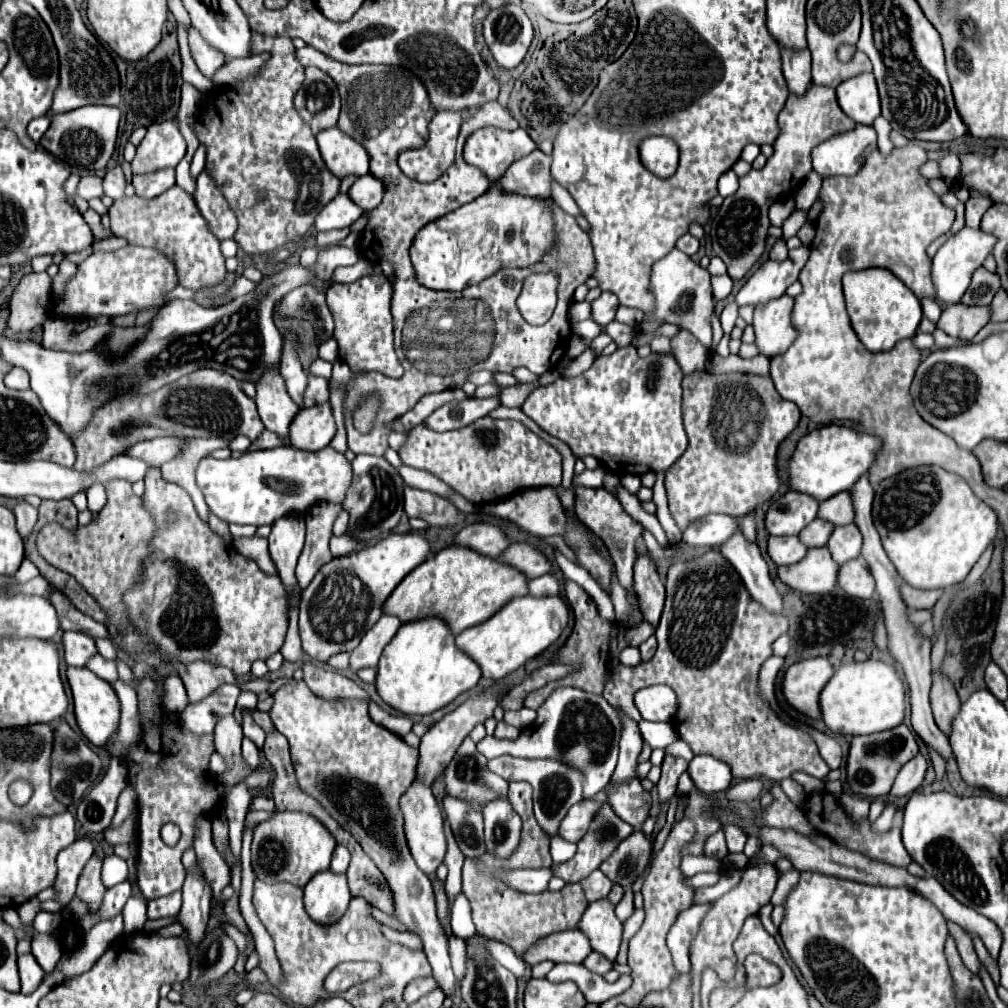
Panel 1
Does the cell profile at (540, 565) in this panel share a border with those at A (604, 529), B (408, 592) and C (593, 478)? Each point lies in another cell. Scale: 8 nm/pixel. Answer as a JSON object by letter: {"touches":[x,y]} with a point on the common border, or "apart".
{"A":"apart","B":{"touches":[512,567]},"C":"apart"}

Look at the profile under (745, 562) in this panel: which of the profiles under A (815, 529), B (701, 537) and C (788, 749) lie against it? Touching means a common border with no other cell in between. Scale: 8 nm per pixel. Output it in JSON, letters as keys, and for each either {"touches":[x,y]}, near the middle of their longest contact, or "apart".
{"A":"apart","B":{"touches":[728,536]},"C":{"touches":[745,585]}}

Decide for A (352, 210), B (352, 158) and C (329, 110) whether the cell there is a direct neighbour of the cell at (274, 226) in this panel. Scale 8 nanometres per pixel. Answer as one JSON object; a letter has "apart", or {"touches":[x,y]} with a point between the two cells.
{"A":{"touches":[321,209]},"B":{"touches":[323,161]},"C":{"touches":[294,105]}}

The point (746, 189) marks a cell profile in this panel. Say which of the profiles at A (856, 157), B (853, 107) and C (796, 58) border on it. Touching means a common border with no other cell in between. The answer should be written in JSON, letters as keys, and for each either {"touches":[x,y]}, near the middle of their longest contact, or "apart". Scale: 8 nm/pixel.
{"A":{"touches":[826,139]},"B":{"touches":[842,109]},"C":{"touches":[804,92]}}

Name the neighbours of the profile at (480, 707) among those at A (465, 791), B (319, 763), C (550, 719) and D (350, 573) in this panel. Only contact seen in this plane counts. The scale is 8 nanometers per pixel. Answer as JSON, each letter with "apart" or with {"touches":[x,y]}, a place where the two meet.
{"A":{"touches":[454,754]},"B":{"touches":[416,763]},"C":"apart","D":"apart"}

